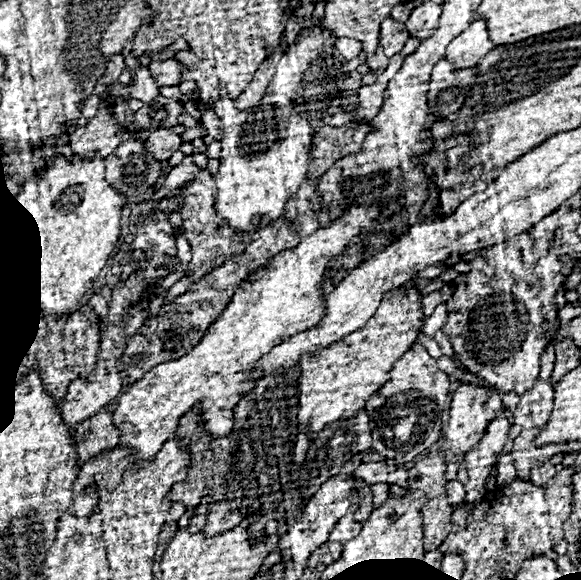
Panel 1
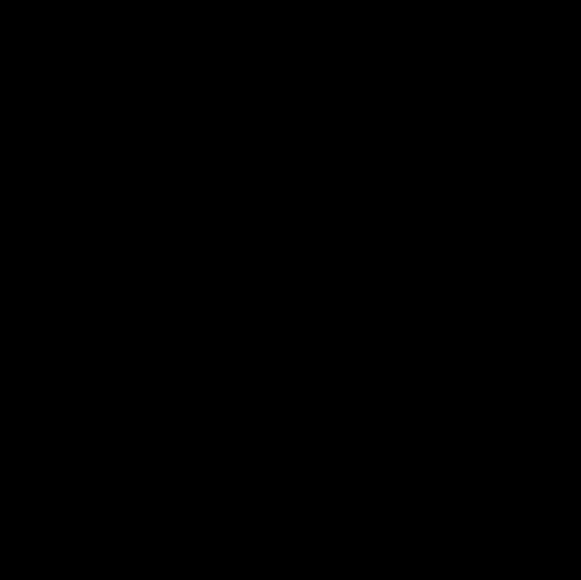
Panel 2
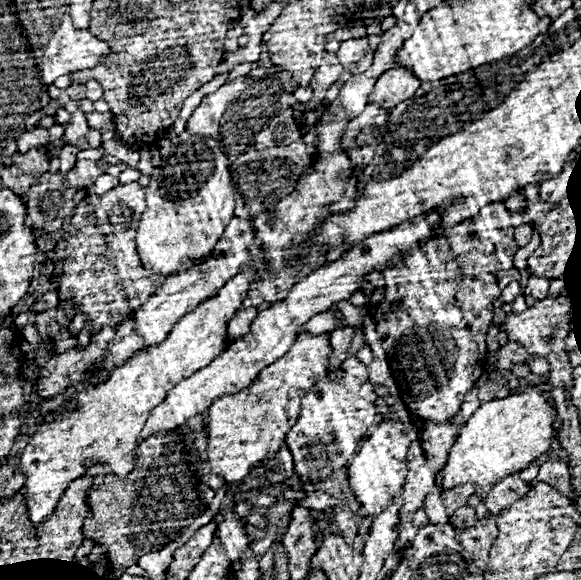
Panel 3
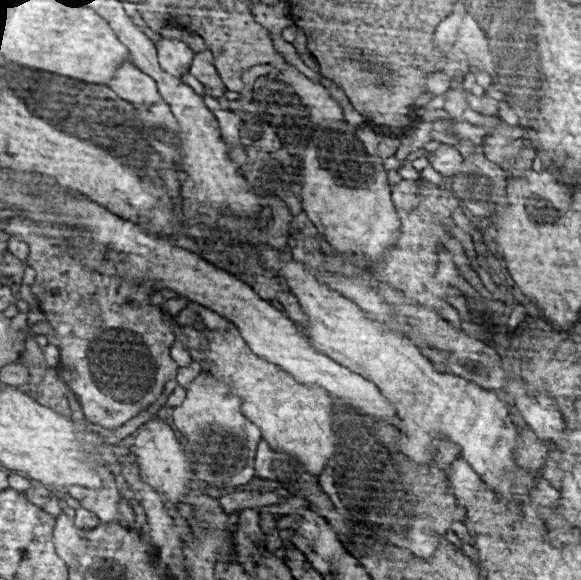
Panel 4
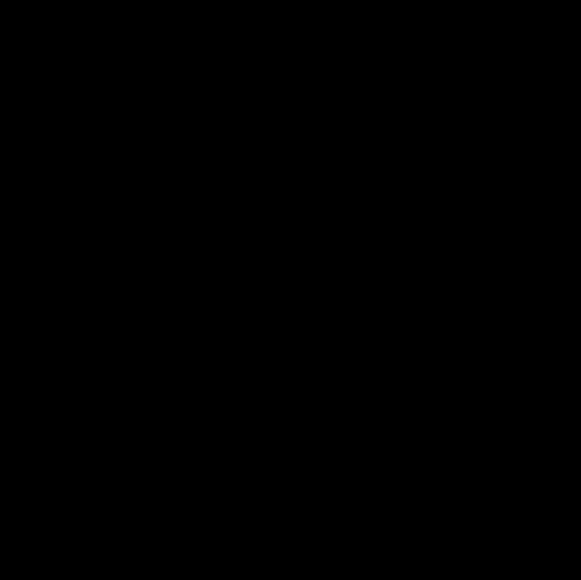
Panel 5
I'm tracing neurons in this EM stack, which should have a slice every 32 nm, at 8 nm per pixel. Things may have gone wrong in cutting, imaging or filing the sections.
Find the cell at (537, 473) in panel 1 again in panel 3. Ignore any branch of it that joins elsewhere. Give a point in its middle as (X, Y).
(467, 517)

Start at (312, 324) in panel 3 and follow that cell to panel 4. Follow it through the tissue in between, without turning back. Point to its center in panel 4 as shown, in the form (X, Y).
(214, 322)

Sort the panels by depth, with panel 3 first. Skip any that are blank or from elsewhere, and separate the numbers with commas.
3, 4, 1

